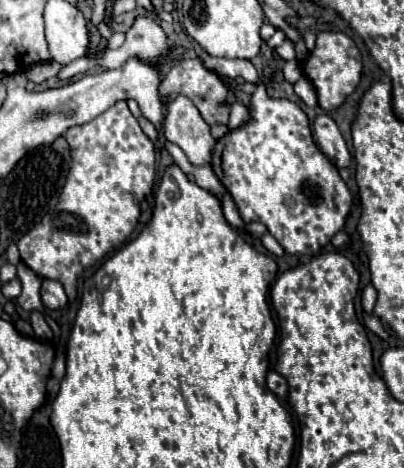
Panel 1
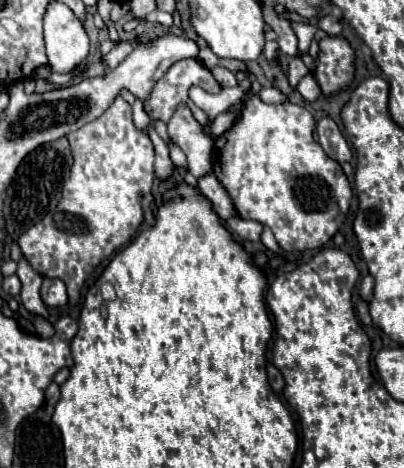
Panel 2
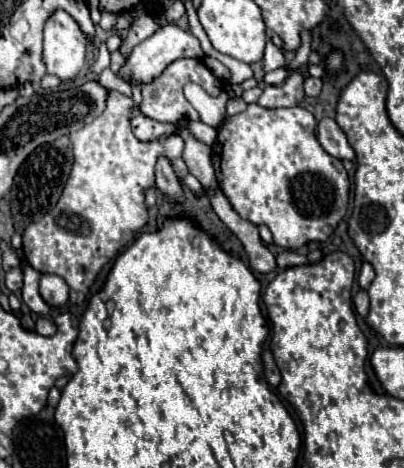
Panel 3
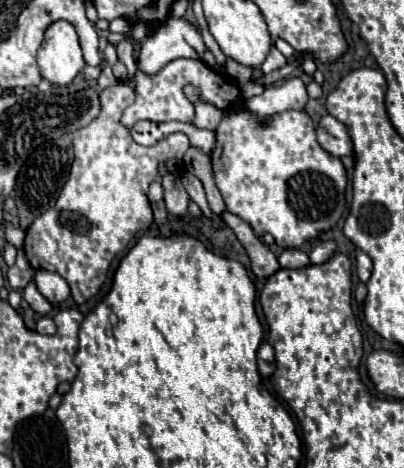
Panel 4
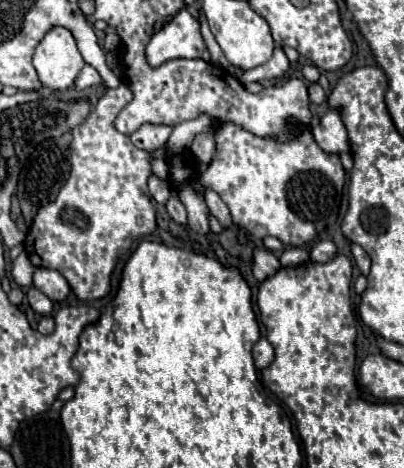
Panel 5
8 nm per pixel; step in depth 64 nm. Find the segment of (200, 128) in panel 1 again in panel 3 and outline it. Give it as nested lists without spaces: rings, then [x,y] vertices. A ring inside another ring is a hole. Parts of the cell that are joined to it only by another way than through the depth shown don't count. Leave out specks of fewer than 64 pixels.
[[[186,130],[178,132],[184,140],[186,140],[186,148],[182,154],[182,160],[186,162],[190,174],[194,174],[200,184],[204,186],[206,194],[212,196],[216,192],[216,176],[214,176],[214,168],[212,168],[212,148],[194,140]]]

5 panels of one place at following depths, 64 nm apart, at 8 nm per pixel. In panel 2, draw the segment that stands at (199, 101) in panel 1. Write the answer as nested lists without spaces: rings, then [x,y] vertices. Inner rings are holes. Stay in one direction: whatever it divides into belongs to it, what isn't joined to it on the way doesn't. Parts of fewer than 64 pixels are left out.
[[[188,58],[188,60],[178,60],[176,64],[172,64],[168,68],[168,72],[158,80],[158,84],[152,88],[148,100],[144,102],[144,110],[148,112],[150,118],[154,120],[162,120],[168,122],[174,114],[174,110],[180,104],[186,104],[194,118],[200,124],[206,124],[206,116],[204,112],[200,112],[196,106],[190,106],[190,98],[188,98],[188,88],[190,86],[202,86],[206,92],[220,92],[220,84],[214,80],[212,72],[196,58]]]

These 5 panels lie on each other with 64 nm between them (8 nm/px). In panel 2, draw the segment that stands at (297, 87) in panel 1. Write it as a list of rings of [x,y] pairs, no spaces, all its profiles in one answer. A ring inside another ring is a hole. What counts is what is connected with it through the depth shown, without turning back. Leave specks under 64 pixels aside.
[[[306,74],[306,76],[300,80],[300,84],[298,84],[298,92],[300,92],[306,100],[316,100],[322,90],[320,90],[318,80],[316,80],[312,74]]]

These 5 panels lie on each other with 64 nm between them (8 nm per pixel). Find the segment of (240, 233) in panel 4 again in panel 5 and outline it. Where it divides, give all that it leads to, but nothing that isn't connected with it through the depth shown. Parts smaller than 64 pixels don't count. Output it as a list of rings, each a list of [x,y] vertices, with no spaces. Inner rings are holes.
[[[254,250],[254,278],[256,280],[266,280],[268,276],[272,276],[272,272],[276,272],[280,268],[280,260],[270,252],[270,250]]]

